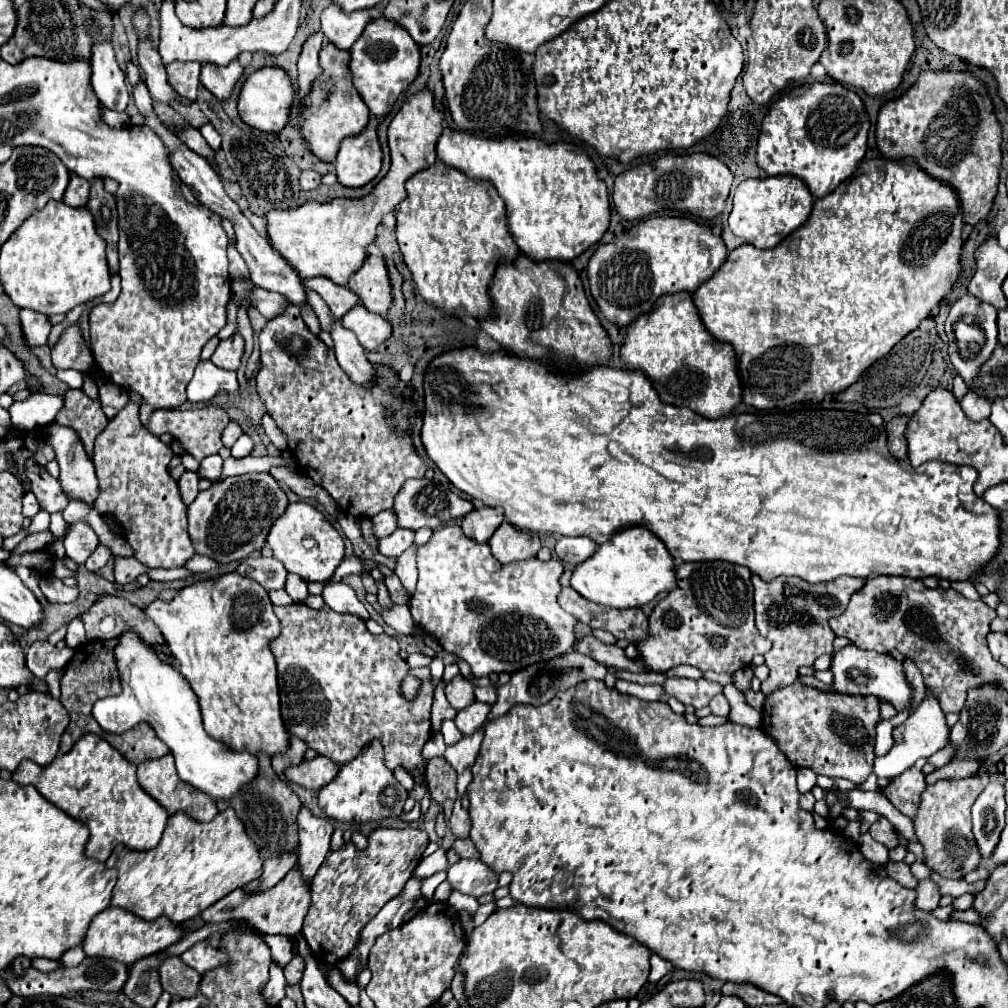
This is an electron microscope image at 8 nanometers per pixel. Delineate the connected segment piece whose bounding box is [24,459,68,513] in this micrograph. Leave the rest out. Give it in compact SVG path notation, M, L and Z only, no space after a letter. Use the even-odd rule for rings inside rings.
M28 459L24 469L26 469L26 477L30 481L30 487L38 499L40 507L48 513L64 511L68 499L66 499L66 495L62 495L62 487L60 487L58 479L50 477L44 467L38 467L38 463L34 463L34 459Z

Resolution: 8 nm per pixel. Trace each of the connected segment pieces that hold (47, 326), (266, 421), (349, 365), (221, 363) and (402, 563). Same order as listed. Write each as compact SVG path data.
M20 311L20 321L22 321L22 331L26 337L26 343L30 347L36 345L46 345L50 331L52 331L52 323L48 315L38 315L38 311Z
M264 414L261 418L261 424L265 433L273 443L273 445L279 450L286 449L288 442L285 435L278 429L274 420L268 414Z
M334 319L330 327L330 337L334 341L338 365L346 371L346 375L358 385L370 385L374 379L374 369L364 357L366 351L358 343L358 339L354 339L354 333L346 331L340 325L340 319Z
M234 333L226 341L220 341L220 345L212 355L212 363L220 369L238 371L242 355L244 355L244 339L238 333Z
M402 553L398 557L398 565L394 573L400 577L400 583L408 595L414 593L416 587L416 555L414 553Z

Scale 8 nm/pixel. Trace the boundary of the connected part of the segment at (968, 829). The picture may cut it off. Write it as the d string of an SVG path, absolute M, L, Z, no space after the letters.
M970 777L940 781L936 785L928 785L928 789L922 793L918 815L914 819L914 831L924 845L926 865L946 879L962 879L966 873L980 867L982 857L978 855L978 845L974 843L972 835L971 807L982 789L980 779Z

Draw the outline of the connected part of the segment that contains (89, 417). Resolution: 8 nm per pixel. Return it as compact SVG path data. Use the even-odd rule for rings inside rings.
M68 389L64 393L64 399L66 405L56 415L56 423L76 429L86 451L92 455L94 439L106 427L108 417L104 415L100 401L88 399L80 389Z

